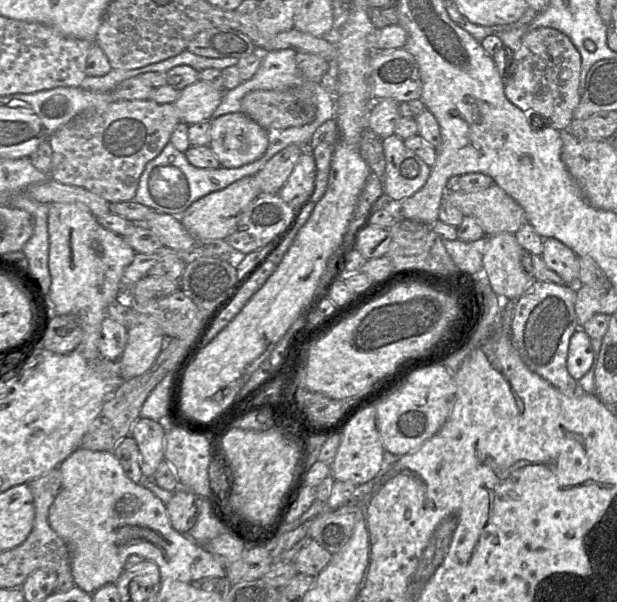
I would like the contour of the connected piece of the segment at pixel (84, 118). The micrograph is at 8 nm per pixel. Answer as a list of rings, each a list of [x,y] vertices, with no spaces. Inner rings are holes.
[[[152,99],[114,101],[107,106],[97,106],[91,109],[87,109],[82,113],[76,115],[74,118],[72,118],[65,125],[61,126],[50,136],[49,142],[52,147],[53,157],[49,176],[60,183],[85,188],[92,193],[104,198],[109,203],[133,200],[136,195],[139,180],[145,168],[145,165],[161,153],[163,148],[170,141],[171,134],[175,126],[179,122],[179,112],[175,107],[174,103],[159,104]]]

